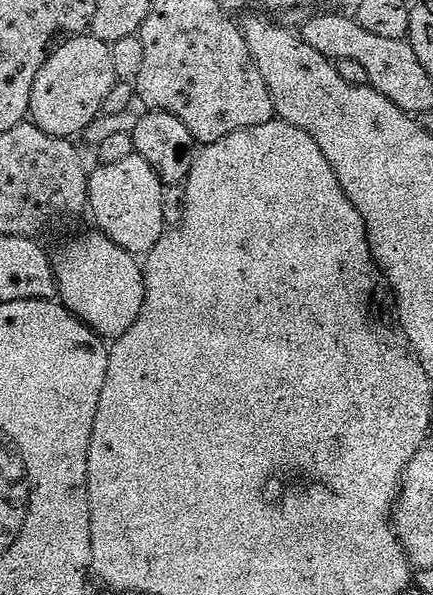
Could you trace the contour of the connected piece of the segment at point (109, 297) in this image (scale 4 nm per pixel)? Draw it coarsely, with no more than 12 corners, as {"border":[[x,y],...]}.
{"border":[[99,230],[55,257],[59,299],[104,338],[144,305],[144,269]]}

